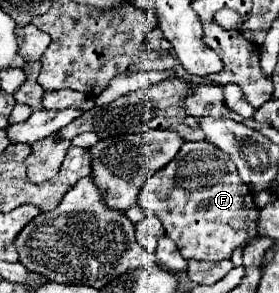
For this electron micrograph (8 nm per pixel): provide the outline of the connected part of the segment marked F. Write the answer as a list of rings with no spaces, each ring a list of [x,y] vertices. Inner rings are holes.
[[[209,141],[183,143],[169,165],[153,173],[139,191],[139,205],[145,213],[161,219],[165,233],[175,241],[185,259],[221,261],[231,259],[237,247],[245,249],[257,237],[259,207],[251,199],[251,189],[241,181],[235,163]]]

